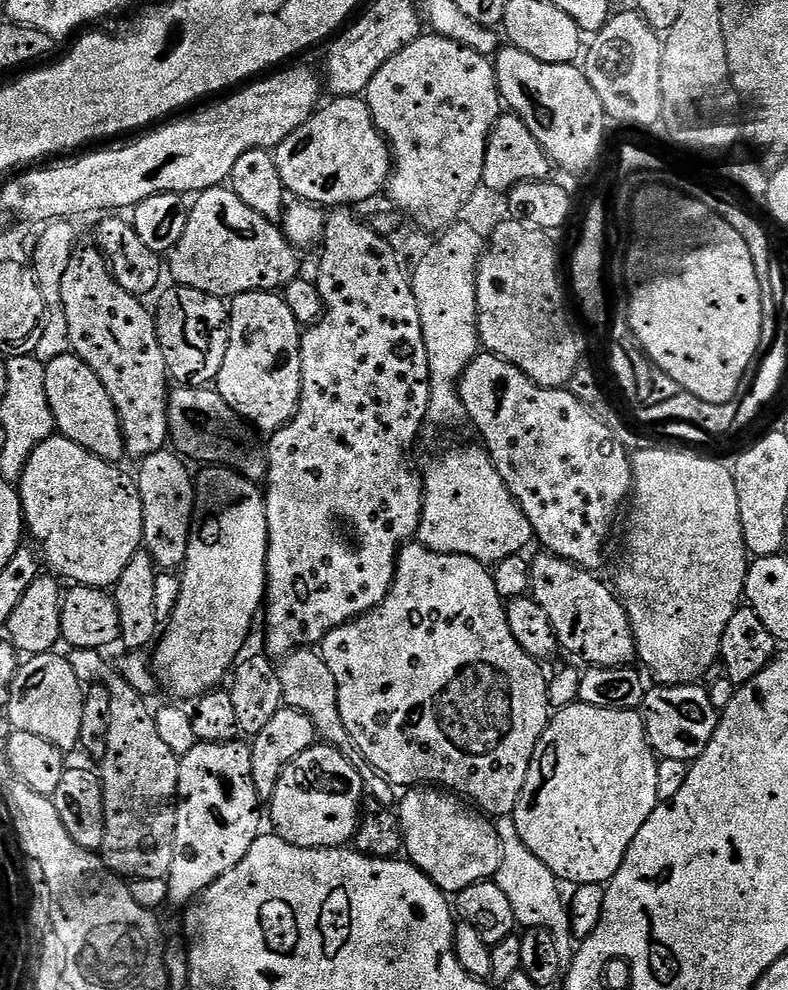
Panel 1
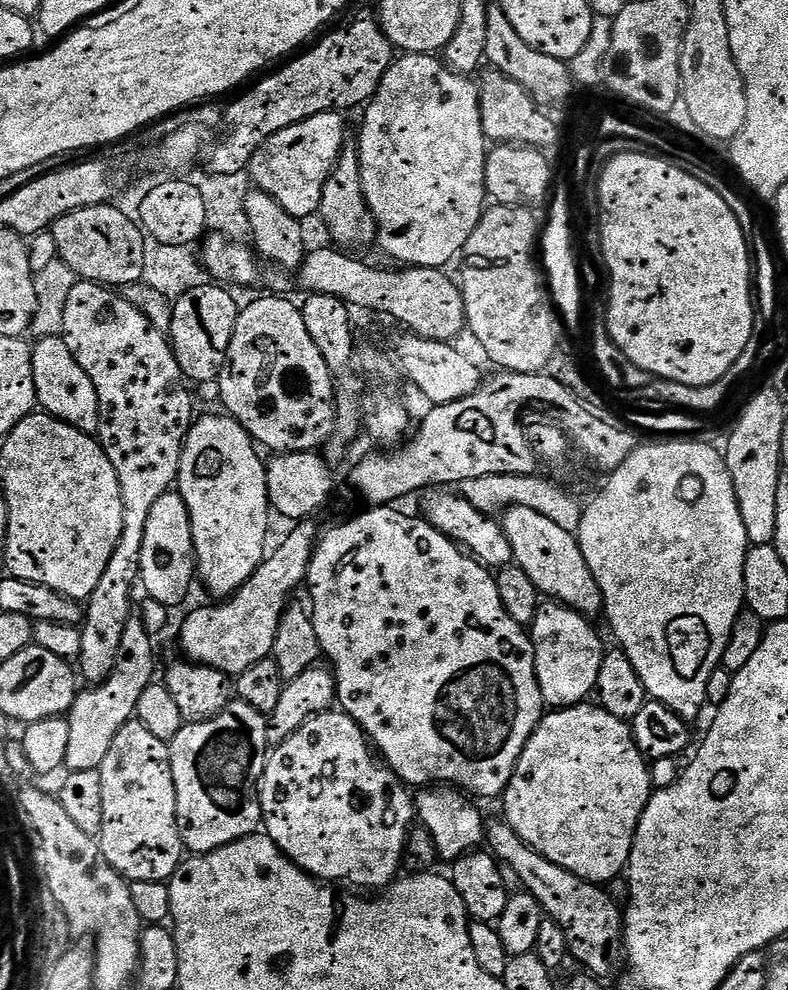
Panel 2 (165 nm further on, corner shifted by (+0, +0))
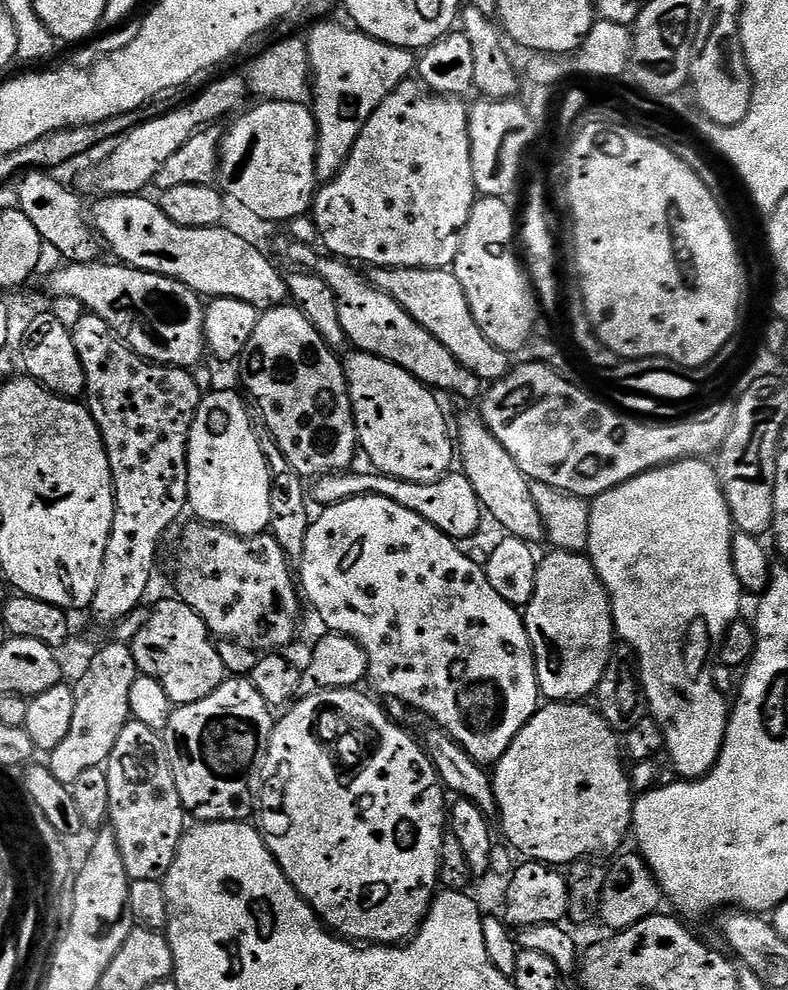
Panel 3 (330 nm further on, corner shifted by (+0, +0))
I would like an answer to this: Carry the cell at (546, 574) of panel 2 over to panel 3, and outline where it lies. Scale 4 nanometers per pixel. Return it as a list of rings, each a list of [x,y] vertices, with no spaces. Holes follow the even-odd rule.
[[[475,411],[468,412],[460,420],[458,432],[458,464],[466,479],[472,483],[480,499],[481,509],[488,512],[501,524],[509,536],[529,542],[543,541],[546,533],[540,511],[532,497],[532,484],[528,477],[518,470],[518,462],[506,454],[506,446],[490,434],[484,421]]]

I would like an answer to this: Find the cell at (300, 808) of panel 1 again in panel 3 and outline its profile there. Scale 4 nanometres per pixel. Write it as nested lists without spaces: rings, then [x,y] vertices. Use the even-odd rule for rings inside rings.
[[[355,687],[316,692],[313,696],[297,699],[283,713],[285,716],[281,720],[279,717],[273,723],[268,752],[264,756],[264,766],[260,770],[258,811],[254,816],[254,824],[261,838],[266,842],[270,854],[278,862],[278,866],[284,871],[288,881],[294,886],[294,890],[314,909],[325,928],[343,939],[363,942],[368,946],[399,946],[415,936],[438,892],[440,855],[442,854],[442,842],[446,835],[446,800],[444,804],[446,789],[441,784],[440,775],[434,770],[428,753],[424,751],[419,739],[415,735],[411,736],[402,725],[395,724],[366,693],[360,691],[364,690]],[[331,704],[336,704],[336,708],[356,708],[356,712],[364,712],[366,726],[376,728],[376,732],[380,732],[380,756],[376,756],[376,760],[368,760],[372,763],[372,768],[368,768],[368,772],[364,772],[364,776],[360,776],[360,780],[356,780],[356,784],[352,784],[352,788],[340,788],[340,784],[336,784],[334,770],[338,766],[337,761],[333,756],[324,752],[323,743],[316,744],[316,736],[312,733],[312,727],[315,724],[317,727],[320,720],[320,711]]]

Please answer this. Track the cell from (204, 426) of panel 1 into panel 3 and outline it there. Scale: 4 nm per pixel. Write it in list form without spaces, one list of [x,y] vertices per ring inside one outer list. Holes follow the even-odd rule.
[[[356,471],[331,472],[329,476],[319,477],[313,483],[316,485],[310,488],[311,499],[313,501],[316,499],[320,506],[327,506],[359,496],[390,498],[390,502],[398,502],[398,506],[406,506],[406,510],[414,510],[414,514],[426,518],[430,526],[442,530],[442,534],[452,537],[457,542],[464,542],[467,536],[474,535],[480,528],[480,516],[482,517],[480,499],[463,471],[449,471],[447,476],[429,484],[406,482],[393,476],[373,474],[371,471],[368,471],[369,473]]]

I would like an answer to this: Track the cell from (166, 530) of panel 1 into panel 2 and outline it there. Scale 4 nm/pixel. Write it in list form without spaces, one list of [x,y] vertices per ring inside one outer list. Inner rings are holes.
[[[179,491],[162,494],[146,518],[146,538],[142,538],[142,562],[140,563],[139,583],[145,588],[147,599],[162,602],[170,610],[188,596],[188,587],[194,584],[196,562],[194,542],[192,541],[192,523],[186,502]]]

